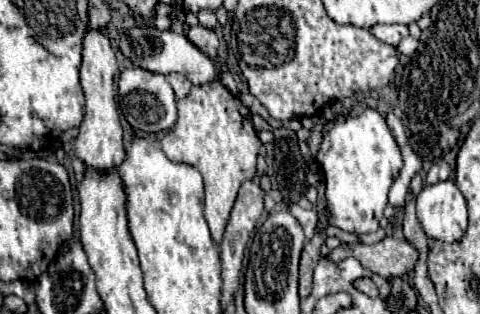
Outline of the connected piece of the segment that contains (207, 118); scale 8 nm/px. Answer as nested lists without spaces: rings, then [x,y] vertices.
[[[217,80],[205,86],[193,86],[187,98],[177,100],[177,108],[179,120],[163,136],[161,146],[169,160],[191,164],[201,172],[205,180],[205,220],[213,242],[219,244],[241,184],[255,176],[257,154],[263,144],[253,128],[249,108]]]

